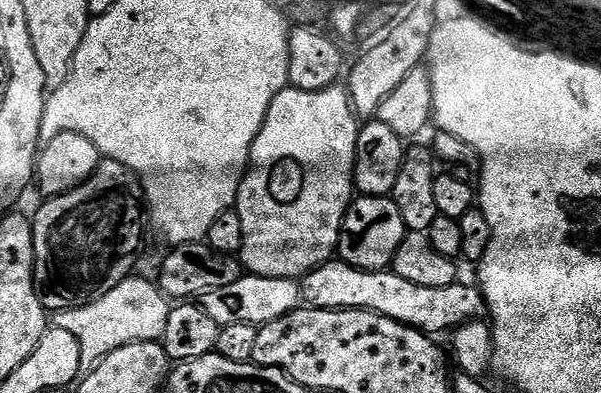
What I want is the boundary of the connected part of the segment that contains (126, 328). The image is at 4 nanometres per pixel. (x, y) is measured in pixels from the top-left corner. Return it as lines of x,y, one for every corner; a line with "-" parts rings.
128,277
116,284
112,292
100,296
100,300
84,308
59,310
53,315
54,326
64,328
64,332
72,332
72,336
80,340
83,375
92,373
107,356
128,344
162,339
164,328
168,328
168,316
172,306
161,289
151,279
150,282
146,278

